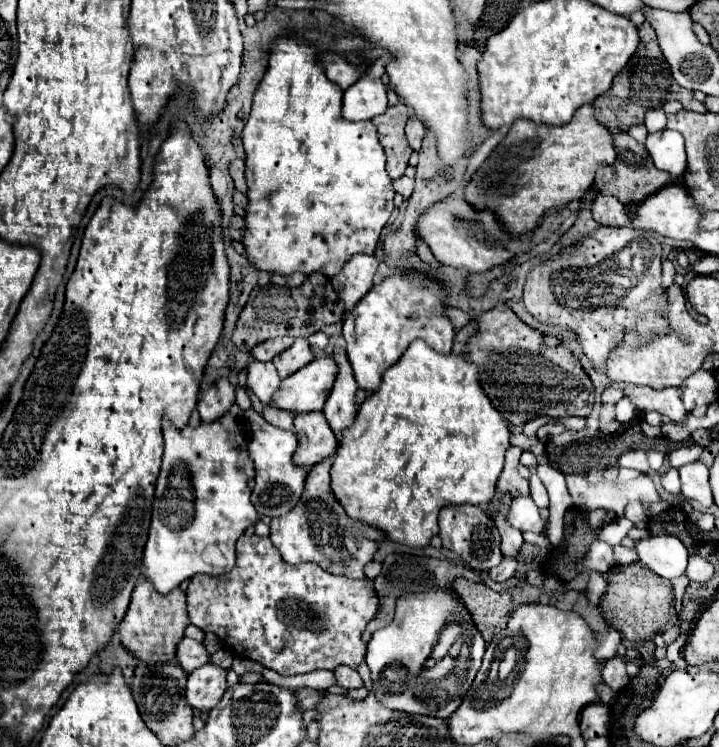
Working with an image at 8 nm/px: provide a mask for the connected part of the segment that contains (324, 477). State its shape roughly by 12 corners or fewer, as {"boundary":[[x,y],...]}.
{"boundary":[[332,458],[308,472],[296,508],[272,518],[288,564],[364,578],[378,544],[330,490]]}

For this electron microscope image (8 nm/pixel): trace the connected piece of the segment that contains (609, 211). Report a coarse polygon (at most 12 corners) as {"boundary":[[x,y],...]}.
{"boundary":[[598,194],[592,218],[614,228],[630,218],[614,196]]}

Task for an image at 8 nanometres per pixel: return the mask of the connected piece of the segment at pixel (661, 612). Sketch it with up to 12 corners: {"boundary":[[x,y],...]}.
{"boundary":[[640,561],[614,566],[600,600],[624,640],[674,622],[668,580]]}

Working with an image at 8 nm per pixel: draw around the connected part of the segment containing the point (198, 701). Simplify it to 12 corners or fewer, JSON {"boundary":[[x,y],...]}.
{"boundary":[[206,664],[188,674],[188,704],[210,712],[226,692],[226,670]]}

